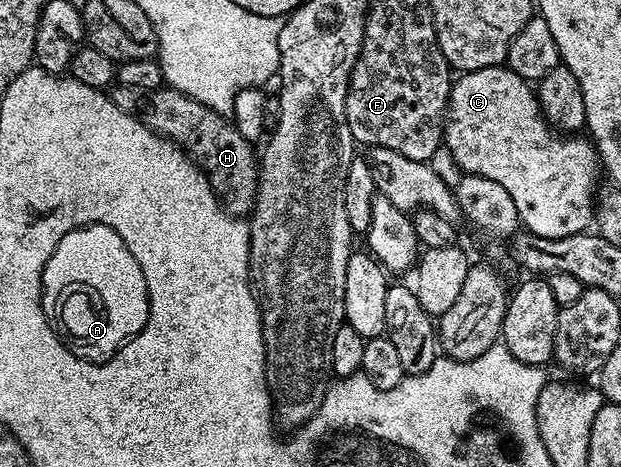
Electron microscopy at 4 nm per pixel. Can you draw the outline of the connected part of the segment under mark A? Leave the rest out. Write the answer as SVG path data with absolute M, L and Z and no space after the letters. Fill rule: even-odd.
M105 225L72 229L54 247L40 277L44 313L68 350L83 361L110 360L148 322L146 275L122 235Z

